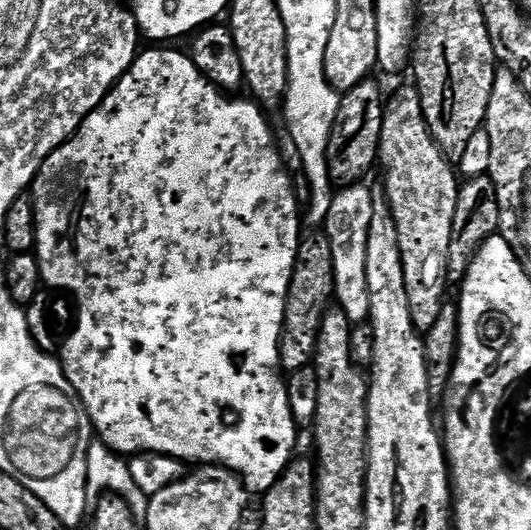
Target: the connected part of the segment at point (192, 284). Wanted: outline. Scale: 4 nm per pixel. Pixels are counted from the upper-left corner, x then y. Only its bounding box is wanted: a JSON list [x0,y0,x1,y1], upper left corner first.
[32,48,304,496]

